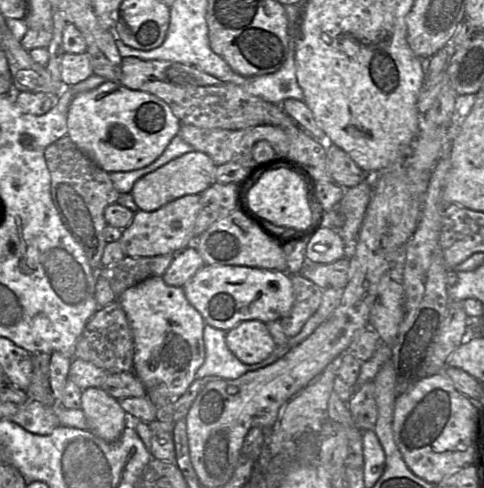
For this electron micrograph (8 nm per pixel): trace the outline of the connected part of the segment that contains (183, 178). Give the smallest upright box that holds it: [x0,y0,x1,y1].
[131,150,216,212]

